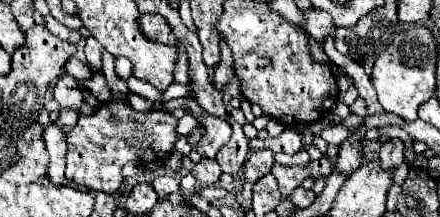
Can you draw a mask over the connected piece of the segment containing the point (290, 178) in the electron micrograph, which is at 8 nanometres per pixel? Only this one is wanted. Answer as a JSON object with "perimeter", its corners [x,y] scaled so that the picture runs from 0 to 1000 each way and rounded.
{"perimeter":[[[711,742],[698,751],[698,760],[634,760],[634,751],[625,751],[620,779],[616,779],[616,797],[625,806],[625,825],[634,843],[634,871],[639,871],[639,899],[648,917],[698,816],[725,816],[730,779]]]}

